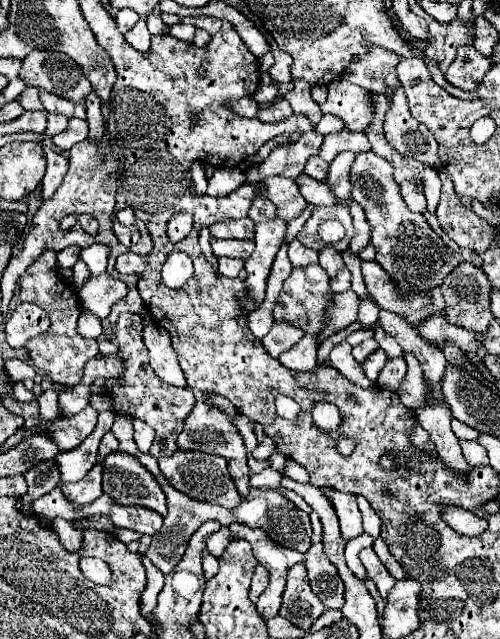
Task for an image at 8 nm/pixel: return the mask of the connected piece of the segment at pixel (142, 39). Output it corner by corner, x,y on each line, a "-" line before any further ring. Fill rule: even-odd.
140,19
140,21
136,23
136,27
132,27
132,29
124,35
124,39
126,39
136,51
146,53
146,51
150,49
150,33
148,33
148,29
146,29
146,21

